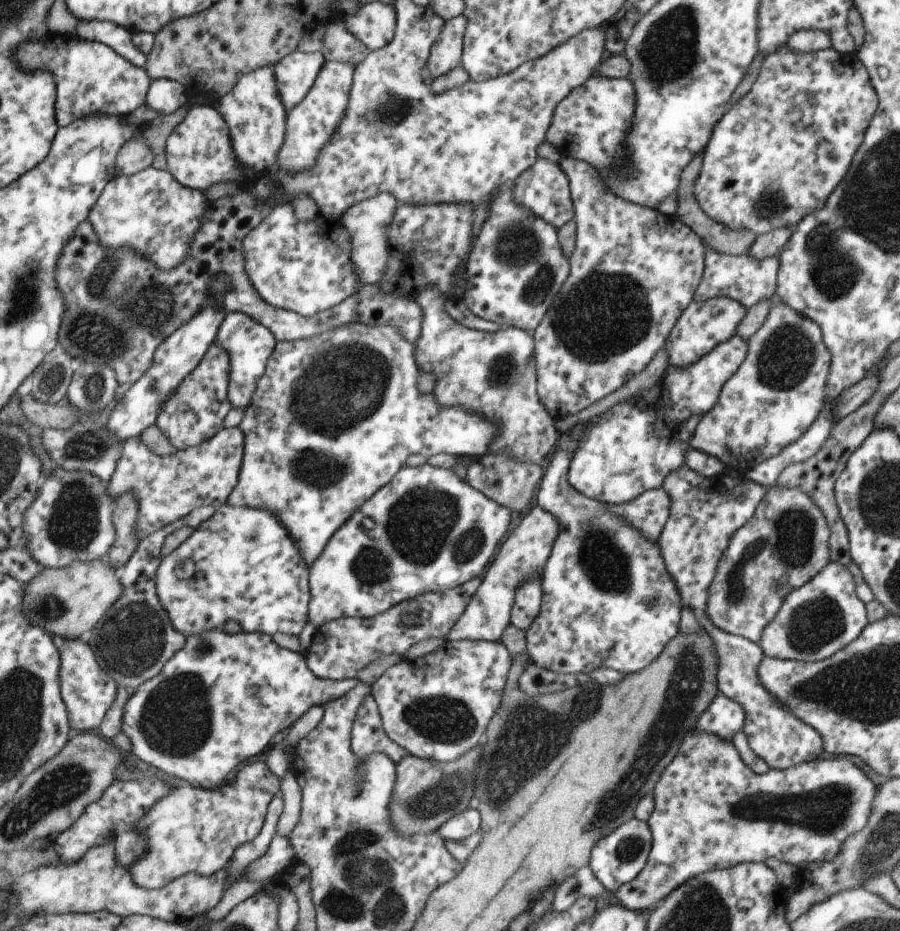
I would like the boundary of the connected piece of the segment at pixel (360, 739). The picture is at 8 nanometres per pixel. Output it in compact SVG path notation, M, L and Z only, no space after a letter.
M371 694L364 697L351 726L351 749L361 759L374 751L387 754L395 764L402 760L404 755L408 755L405 748L396 744L384 732L377 702Z

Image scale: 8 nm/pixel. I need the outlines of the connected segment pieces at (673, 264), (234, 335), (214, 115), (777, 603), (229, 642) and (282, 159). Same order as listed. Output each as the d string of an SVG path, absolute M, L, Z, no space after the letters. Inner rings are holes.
M563 157L559 162L561 169L566 173L571 188L571 197L577 224L577 237L575 247L569 256L569 275L562 284L557 298L551 304L542 322L535 328L533 337L535 340L534 360L537 366L537 393L541 403L554 420L562 420L570 414L576 414L585 408L592 406L601 398L616 392L623 384L626 384L655 357L655 354L663 348L670 331L675 327L684 309L693 301L696 289L703 277L705 267L705 242L689 226L686 226L675 216L663 215L656 209L645 207L640 203L627 201L621 196L615 195L609 186L602 180L601 174L592 168L587 162Z
M241 312L227 313L219 327L215 343L227 349L230 354L231 378L228 396L235 408L243 410L249 406L258 390L258 382L266 374L267 360L270 358L277 340L268 327L252 320L251 316Z
M198 103L189 106L183 122L174 128L167 140L165 155L168 172L180 184L191 189L204 192L209 186L222 181L245 188L256 180L254 169L244 165L236 156L226 118L212 106Z
M774 486L767 490L766 496L760 501L758 508L754 511L752 519L750 519L744 526L741 526L730 539L728 548L723 552L720 557L714 580L709 586L709 595L706 605L706 614L710 617L710 620L721 630L731 635L738 635L756 644L759 644L761 634L764 628L772 622L772 619L776 616L776 613L780 610L782 601L793 591L801 586L804 586L811 578L814 578L818 572L820 572L831 560L829 538L831 535L831 528L827 525L827 520L823 514L822 508L816 506L813 500L808 495L804 494L803 489L794 487L792 489L783 489L782 487Z
M221 629L204 631L203 634L200 635L187 636L184 648L176 652L176 655L164 666L163 670L155 677L148 679L138 690L132 693L126 706L124 706L121 730L130 739L131 751L134 753L134 756L138 756L142 762L146 762L146 764L150 764L150 766L156 766L156 768L162 769L164 772L168 772L168 774L178 776L180 780L185 780L187 784L193 787L213 789L226 784L226 776L228 776L234 768L238 768L238 766L240 766L242 762L246 762L250 756L256 756L258 752L262 752L262 750L268 746L268 742L270 742L278 732L290 728L309 708L312 708L314 705L322 706L327 702L344 696L358 683L362 683L358 677L339 681L319 679L308 668L304 654L280 648L273 641L271 635L249 633L246 631L229 635Z
M326 61L320 69L308 94L287 114L283 145L277 154L278 169L295 175L315 165L320 149L335 135L344 113L347 111L349 90L353 83L355 66L340 61Z

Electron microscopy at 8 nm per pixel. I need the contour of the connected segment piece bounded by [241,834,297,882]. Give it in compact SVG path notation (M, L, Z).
M278 834L270 841L268 850L258 860L252 861L241 874L243 880L260 882L269 879L283 868L295 863L296 856L291 848L288 837Z

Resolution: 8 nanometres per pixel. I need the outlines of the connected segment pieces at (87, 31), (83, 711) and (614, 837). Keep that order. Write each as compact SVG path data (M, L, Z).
M78 21L77 34L86 41L99 41L115 49L132 64L144 68L147 55L132 43L131 31L110 21Z
M64 639L61 652L63 670L60 671L60 680L70 724L76 730L96 730L103 723L110 712L111 704L118 696L118 682L100 666L90 645L82 644L79 639L74 641Z
M632 818L594 845L588 865L594 876L604 885L605 890L616 892L623 884L634 880L644 868L651 844L652 835L647 821Z

